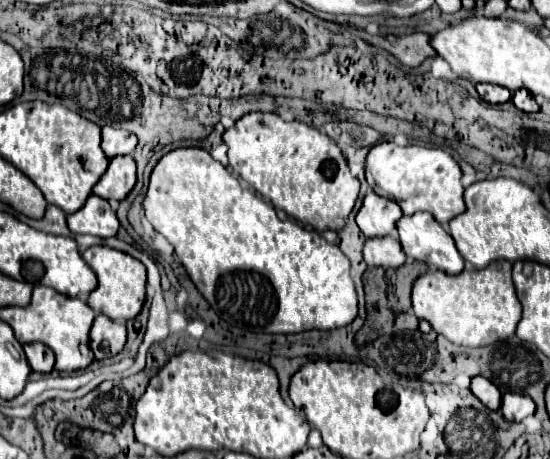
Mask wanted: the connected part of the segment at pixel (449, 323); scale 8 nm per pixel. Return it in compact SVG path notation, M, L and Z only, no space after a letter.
M496 261L480 271L464 269L460 275L430 271L420 275L412 289L412 307L418 319L426 319L434 331L454 345L486 347L516 333L522 305L512 285L512 263Z

